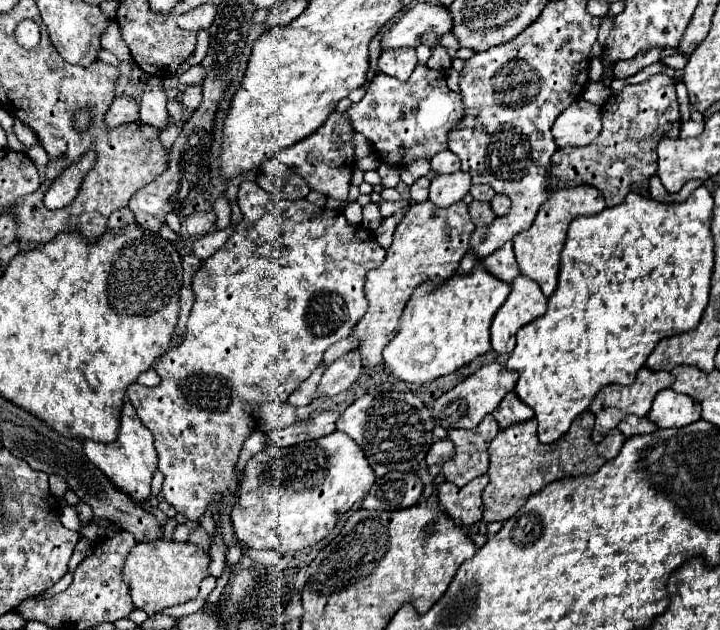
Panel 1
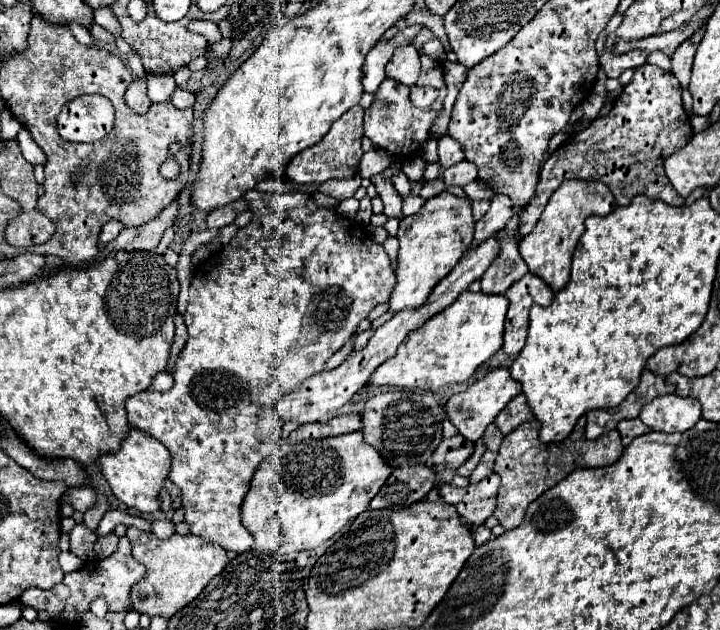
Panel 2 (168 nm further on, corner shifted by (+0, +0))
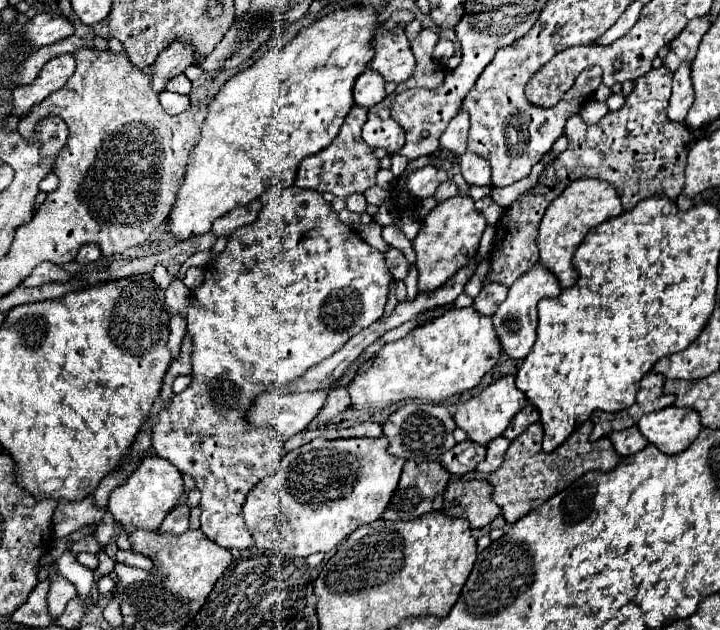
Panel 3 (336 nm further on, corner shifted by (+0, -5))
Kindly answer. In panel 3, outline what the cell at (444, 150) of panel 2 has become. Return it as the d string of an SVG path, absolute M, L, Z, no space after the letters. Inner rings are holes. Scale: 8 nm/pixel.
M459 110L457 116L449 122L445 134L441 136L441 150L453 152L455 156L465 154L465 150L467 150L467 132L469 132L469 114Z

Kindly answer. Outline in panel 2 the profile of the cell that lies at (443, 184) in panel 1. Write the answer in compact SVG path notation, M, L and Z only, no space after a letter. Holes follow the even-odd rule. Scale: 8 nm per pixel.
M461 161L443 171L443 183L447 187L465 187L477 177L477 167L469 161Z

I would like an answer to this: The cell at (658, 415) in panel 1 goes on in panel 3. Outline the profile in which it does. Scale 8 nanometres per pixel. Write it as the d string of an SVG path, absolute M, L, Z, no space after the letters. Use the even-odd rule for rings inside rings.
M669 406L651 414L645 414L639 420L639 430L651 444L661 448L665 454L683 452L689 442L699 436L701 422L695 410Z

